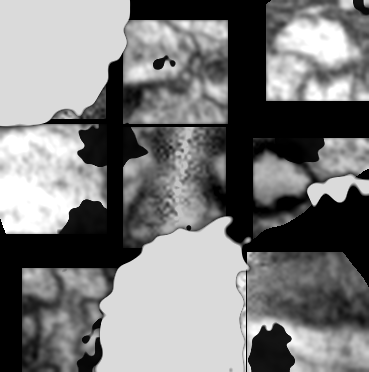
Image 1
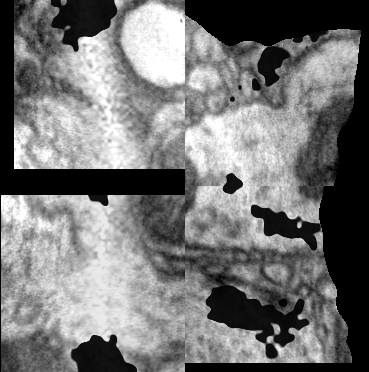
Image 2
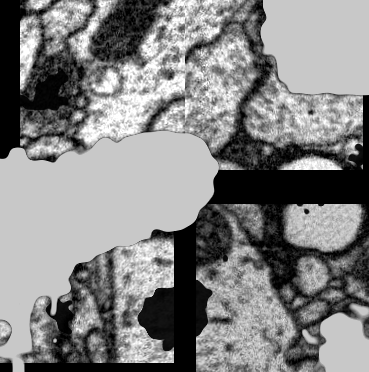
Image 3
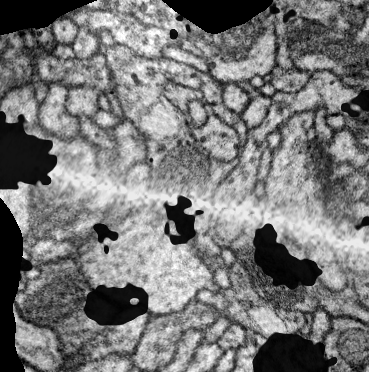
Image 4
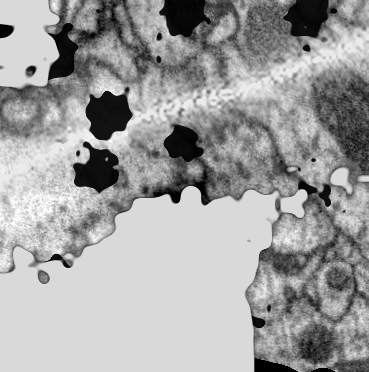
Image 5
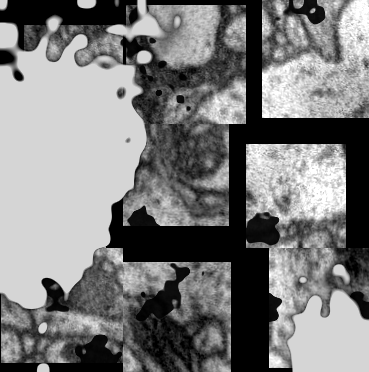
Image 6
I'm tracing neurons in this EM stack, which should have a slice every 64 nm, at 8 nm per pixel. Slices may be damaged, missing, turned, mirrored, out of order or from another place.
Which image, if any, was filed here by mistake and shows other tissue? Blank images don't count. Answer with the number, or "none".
4

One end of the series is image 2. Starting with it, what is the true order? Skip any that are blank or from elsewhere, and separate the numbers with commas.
2, 6, 3, 1, 5

